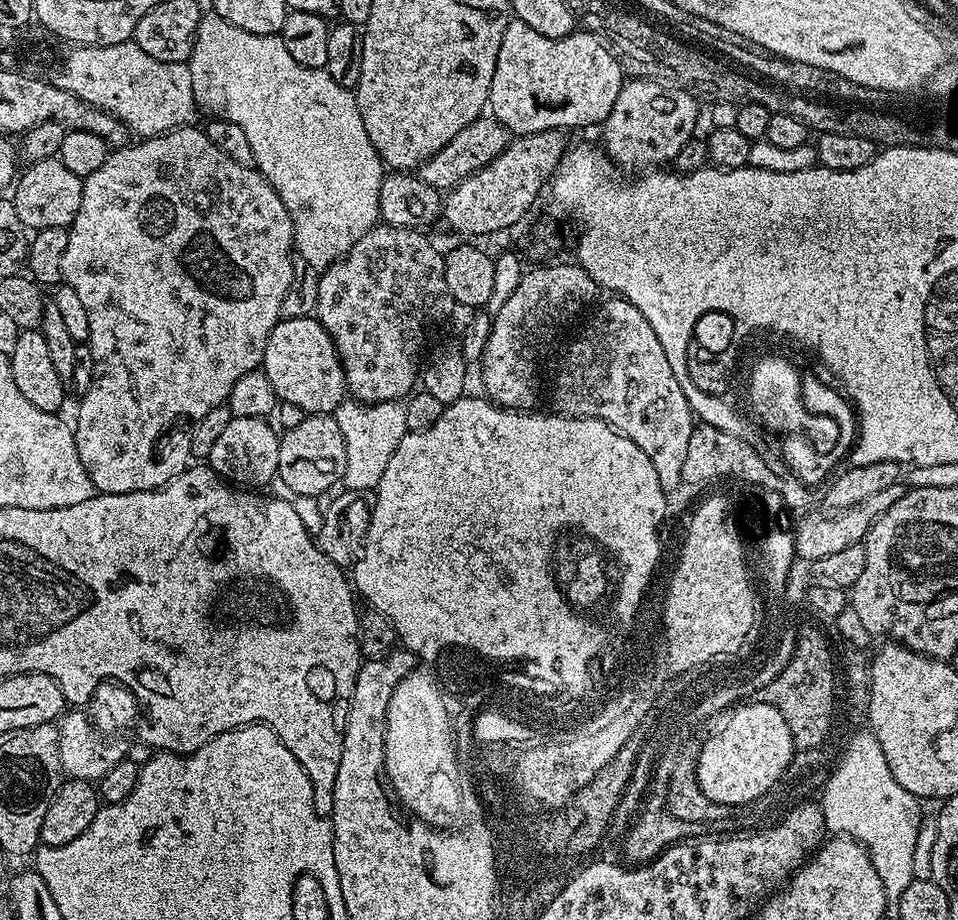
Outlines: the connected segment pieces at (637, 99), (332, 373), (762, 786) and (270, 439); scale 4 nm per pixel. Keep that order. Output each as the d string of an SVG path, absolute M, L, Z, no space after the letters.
M651 78L625 79L618 99L614 102L614 110L604 119L602 131L604 141L602 147L608 154L609 160L617 166L623 164L648 164L644 166L668 166L675 161L678 150L686 146L686 142L693 139L696 119L700 112L696 109L697 97L686 88L673 86L668 82L661 82Z
M315 315L289 320L282 318L276 323L274 330L270 330L270 338L266 338L262 371L266 378L270 378L270 386L274 386L277 401L285 400L294 406L302 406L306 414L332 414L339 404L345 403L344 367L338 358L338 350L330 334L326 334L326 330Z
M744 702L731 727L709 735L697 757L697 782L714 802L740 806L764 796L787 773L794 755L794 739L786 719L774 706Z
M233 416L230 426L222 430L218 442L208 451L207 467L213 468L221 478L244 490L264 490L277 479L278 446L280 436L277 429L265 417L242 418Z

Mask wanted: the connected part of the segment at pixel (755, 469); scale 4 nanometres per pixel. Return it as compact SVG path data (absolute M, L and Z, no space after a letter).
M697 423L690 434L690 446L686 449L684 484L706 486L712 478L742 479L746 483L754 483L760 487L772 489L777 493L782 504L785 504L788 508L793 508L796 514L811 509L808 507L815 500L818 500L817 489L804 484L795 474L786 475L788 477L779 476L759 456L760 454L757 449L751 448L746 442L742 442L742 438L734 438L734 434L726 434L726 430L718 430L718 426Z

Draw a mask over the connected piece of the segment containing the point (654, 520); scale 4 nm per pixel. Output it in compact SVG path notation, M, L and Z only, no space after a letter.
M465 394L453 404L445 407L442 418L438 418L438 422L434 422L434 426L430 426L430 430L425 432L407 431L398 442L398 450L394 450L389 464L386 465L386 470L382 474L382 482L378 482L378 486L374 489L376 505L372 508L372 521L368 524L368 537L364 540L364 553L361 556L359 553L354 564L354 569L356 568L354 588L363 599L365 596L372 603L369 605L375 611L383 614L395 626L399 643L408 651L413 652L421 661L425 660L427 656L432 656L432 652L436 652L436 648L444 648L444 644L472 644L472 648L480 648L480 652L489 652L491 656L505 656L508 660L527 658L532 667L532 672L537 672L539 676L544 676L548 680L556 680L559 684L573 684L577 690L580 690L584 688L584 683L588 680L588 667L591 666L592 659L596 655L597 659L605 651L606 645L604 643L608 640L608 631L611 628L620 628L623 624L631 625L637 619L648 586L658 572L656 563L660 560L660 523L663 522L664 511L668 508L667 502L664 501L666 493L662 482L658 482L658 474L654 471L654 465L650 462L650 458L646 458L646 454L642 454L642 450L638 450L638 446L634 446L634 442L630 442L630 438L626 438L606 422L582 418L581 416L551 415L543 416L540 410L502 408L493 404L483 395L471 396L471 394Z

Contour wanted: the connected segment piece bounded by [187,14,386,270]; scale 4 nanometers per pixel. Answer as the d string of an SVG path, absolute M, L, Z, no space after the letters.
M208 14L201 19L198 26L198 38L194 42L192 56L188 60L191 81L193 82L194 98L197 109L204 108L216 118L229 120L231 124L242 126L242 134L246 134L246 142L250 142L252 151L252 164L257 172L267 178L270 186L282 198L282 206L292 219L292 243L297 257L304 259L303 263L309 268L323 270L332 265L336 260L341 260L348 251L366 235L371 228L375 228L380 220L380 187L386 175L386 165L381 160L374 146L370 142L370 134L366 134L366 126L362 126L362 114L358 114L355 95L349 89L338 86L334 78L323 68L311 68L294 62L294 57L286 51L286 46L280 41L279 35L263 36L262 34L250 34L230 22L226 22L221 16Z

